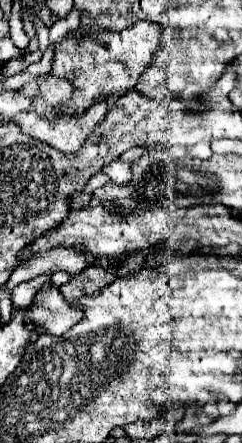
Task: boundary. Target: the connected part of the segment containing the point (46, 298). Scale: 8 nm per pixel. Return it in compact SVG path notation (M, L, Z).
M50 289L36 293L30 313L26 313L26 321L46 327L50 335L62 335L82 321L82 311L68 305L58 289Z

